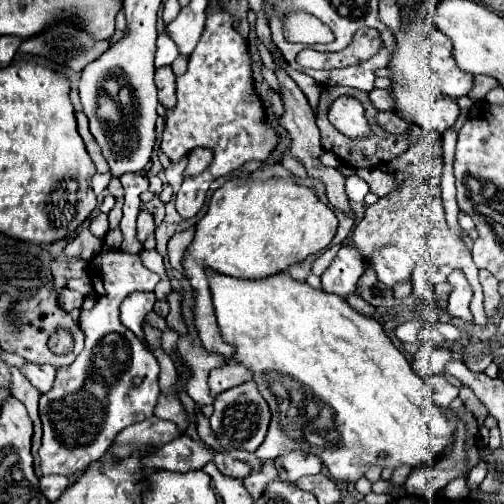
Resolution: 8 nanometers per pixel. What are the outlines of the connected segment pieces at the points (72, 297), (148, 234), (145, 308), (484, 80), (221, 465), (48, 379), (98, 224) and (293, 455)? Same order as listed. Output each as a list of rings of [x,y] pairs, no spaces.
[[[63,288],[63,292],[61,292],[61,306],[67,312],[71,312],[73,308],[81,308],[81,304],[83,304],[83,296],[79,292],[73,292],[69,288]]]
[[[141,210],[137,216],[137,238],[141,240],[141,244],[145,246],[147,240],[153,238],[153,248],[155,248],[155,222],[153,222],[153,214],[149,210]]]
[[[133,292],[129,294],[123,302],[121,302],[121,322],[135,332],[137,338],[141,338],[145,342],[141,324],[145,320],[145,314],[153,310],[155,304],[155,294],[153,292]]]
[[[475,76],[475,86],[473,86],[469,98],[475,100],[475,102],[479,102],[479,100],[483,100],[485,94],[487,94],[491,88],[495,88],[495,86],[497,86],[497,80],[493,80],[493,78],[489,78],[489,76]]]
[[[215,452],[215,460],[213,464],[217,466],[217,470],[225,476],[235,476],[235,478],[245,478],[245,474],[249,474],[249,466],[245,462],[237,462],[233,460],[231,456],[227,454],[221,454],[221,452]]]
[[[25,362],[21,368],[23,376],[39,390],[39,392],[49,392],[49,388],[53,386],[53,378],[55,378],[55,368],[49,366],[49,364],[31,364],[31,362]]]
[[[95,214],[91,218],[91,228],[89,228],[97,238],[103,238],[109,230],[109,222],[107,222],[107,216],[105,214]]]
[[[287,452],[279,460],[281,460],[281,466],[287,470],[289,482],[297,482],[303,476],[313,476],[323,470],[321,460],[313,454],[305,454],[305,452]]]

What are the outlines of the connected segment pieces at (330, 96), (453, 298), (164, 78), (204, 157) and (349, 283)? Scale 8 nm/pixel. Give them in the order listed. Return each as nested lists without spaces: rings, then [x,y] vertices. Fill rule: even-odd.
[[[331,86],[331,88],[325,88],[323,96],[321,96],[321,102],[319,102],[319,116],[317,116],[317,126],[321,130],[321,144],[327,152],[333,152],[339,156],[341,164],[347,164],[351,168],[377,168],[381,164],[387,164],[389,160],[393,160],[393,156],[401,156],[401,152],[405,152],[409,148],[409,140],[405,138],[405,134],[389,134],[385,132],[377,122],[375,122],[375,116],[377,116],[377,108],[371,104],[369,100],[369,94],[367,92],[359,92],[359,90],[353,90],[353,88],[339,88],[339,86]],[[339,96],[353,96],[357,98],[367,116],[369,116],[369,124],[373,124],[373,136],[371,138],[361,138],[361,140],[349,140],[347,136],[341,136],[341,132],[337,128],[333,128],[333,124],[325,118],[325,108],[329,112],[329,102],[335,102]]]
[[[453,270],[453,274],[449,276],[449,282],[453,284],[453,292],[449,296],[449,306],[447,306],[447,312],[453,316],[453,318],[459,318],[467,324],[473,324],[473,314],[469,310],[469,302],[471,302],[471,296],[473,296],[473,290],[467,282],[467,278],[463,276],[461,270]]]
[[[159,68],[155,72],[155,84],[159,88],[159,102],[165,110],[173,108],[173,104],[177,104],[177,96],[175,96],[175,74],[173,70],[167,68]]]
[[[195,150],[189,156],[189,164],[187,170],[184,171],[184,177],[191,176],[191,174],[199,174],[201,170],[205,170],[205,166],[211,162],[211,150]]]
[[[341,244],[331,266],[321,276],[323,288],[337,296],[347,296],[355,292],[355,284],[365,270],[367,270],[367,262],[357,252],[357,248],[349,244]]]

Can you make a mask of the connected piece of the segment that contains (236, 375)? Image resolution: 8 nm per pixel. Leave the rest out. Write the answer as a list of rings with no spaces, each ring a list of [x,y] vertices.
[[[241,362],[225,364],[221,368],[211,370],[209,374],[209,388],[213,394],[221,394],[233,386],[239,386],[243,382],[253,380],[253,372],[249,372]]]

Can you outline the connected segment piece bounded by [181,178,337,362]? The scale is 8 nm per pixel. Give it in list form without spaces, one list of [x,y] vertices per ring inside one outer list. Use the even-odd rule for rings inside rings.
[[[229,180],[219,186],[209,202],[207,214],[197,222],[193,242],[185,248],[183,270],[195,290],[195,328],[199,342],[209,354],[219,354],[225,362],[233,360],[233,344],[221,338],[215,322],[211,290],[207,284],[207,268],[233,278],[265,278],[287,272],[289,266],[317,254],[333,240],[337,232],[337,216],[329,206],[321,204],[311,188],[297,186],[291,180]]]

